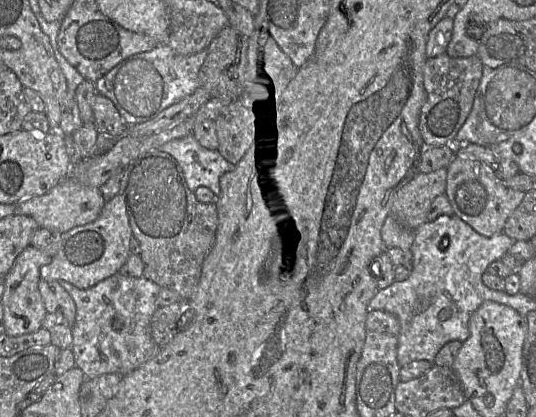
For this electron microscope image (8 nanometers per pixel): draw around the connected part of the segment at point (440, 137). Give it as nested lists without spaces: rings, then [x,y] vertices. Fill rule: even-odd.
[[[443,53],[428,58],[423,67],[426,100],[421,108],[419,131],[424,144],[455,145],[455,138],[473,106],[482,75],[483,63],[478,55],[452,58]]]

